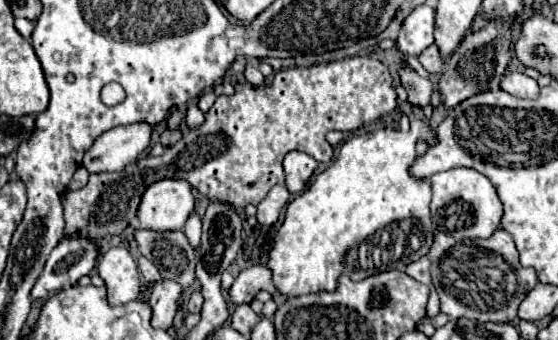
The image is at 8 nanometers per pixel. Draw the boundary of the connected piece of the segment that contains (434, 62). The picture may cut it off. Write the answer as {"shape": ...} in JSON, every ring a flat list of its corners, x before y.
{"shape":[[435,44,429,46,427,50,423,50,423,54,419,54,419,62,425,66,425,70,435,72,435,74,443,72,447,60,449,60,449,58,445,58,445,56,439,54,439,48,437,48]]}

